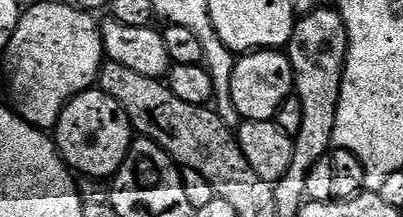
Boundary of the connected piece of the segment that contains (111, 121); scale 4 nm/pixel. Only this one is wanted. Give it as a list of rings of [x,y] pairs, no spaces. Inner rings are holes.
[[[88,89],[70,99],[53,128],[53,142],[72,172],[83,177],[114,177],[133,142],[133,128],[127,110],[113,96],[100,89]]]

